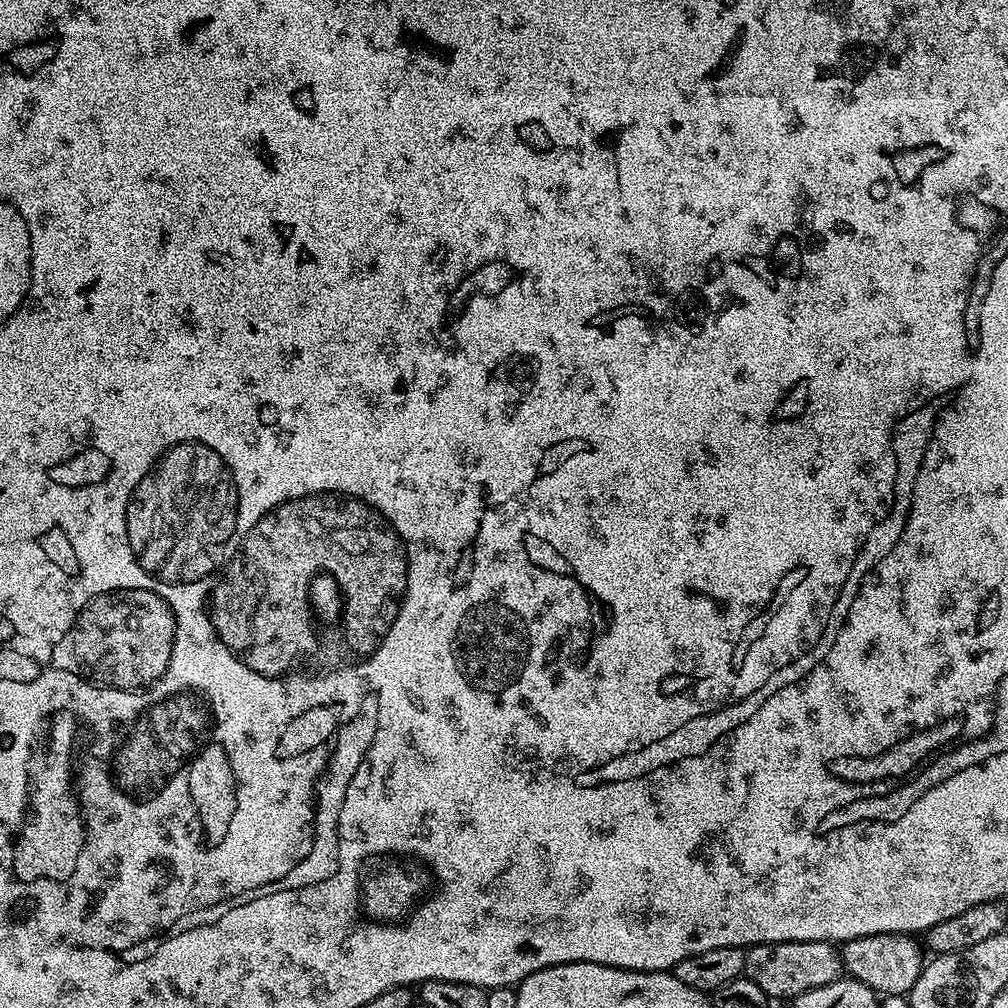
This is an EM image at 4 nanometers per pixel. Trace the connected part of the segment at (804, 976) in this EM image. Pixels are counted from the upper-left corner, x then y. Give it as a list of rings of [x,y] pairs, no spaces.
[[[827,940],[818,942],[778,942],[777,944],[754,944],[744,953],[743,975],[758,982],[769,998],[788,996],[795,998],[806,994],[806,990],[814,990],[818,986],[826,986],[830,982],[841,979],[845,975],[844,963],[840,961],[840,948]]]

